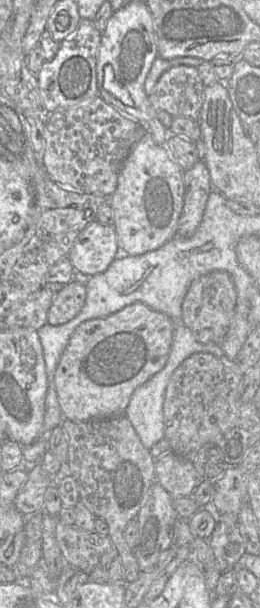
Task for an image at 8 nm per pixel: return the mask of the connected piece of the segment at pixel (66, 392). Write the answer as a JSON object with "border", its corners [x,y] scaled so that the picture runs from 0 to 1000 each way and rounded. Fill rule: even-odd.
{"border":[[[535,497],[423,520],[308,533],[212,612],[246,691],[319,694],[473,684],[515,643],[635,604],[665,554],[654,521]]]}

